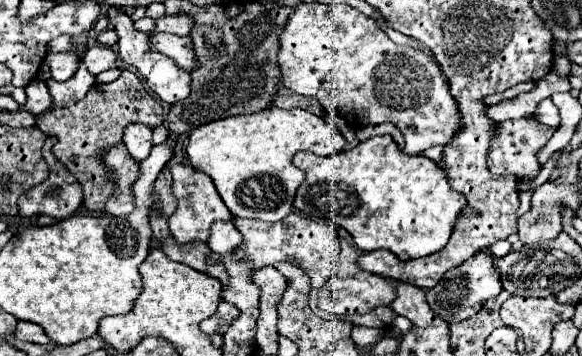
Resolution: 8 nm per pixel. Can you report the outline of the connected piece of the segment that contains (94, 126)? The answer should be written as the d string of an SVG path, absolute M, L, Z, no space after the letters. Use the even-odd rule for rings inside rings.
M122 70L120 78L112 84L94 84L86 98L72 106L50 108L36 116L36 126L44 134L52 134L58 138L52 152L82 184L84 206L90 214L102 214L106 210L108 198L116 192L116 182L108 166L102 162L102 154L110 146L122 142L124 128L134 122L156 128L164 124L164 108L156 98L148 94L140 78L130 70Z

